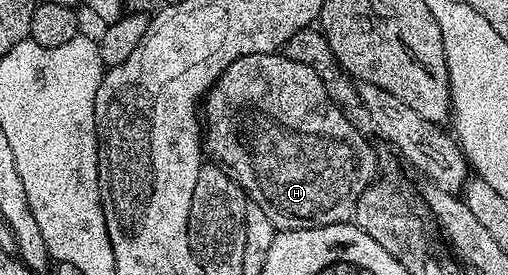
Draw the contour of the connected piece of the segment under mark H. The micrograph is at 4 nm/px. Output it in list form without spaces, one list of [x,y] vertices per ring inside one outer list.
[[[262,53],[259,55],[248,55],[239,57],[227,65],[225,72],[213,82],[213,87],[209,91],[203,103],[203,147],[214,164],[223,168],[239,186],[245,190],[246,196],[251,200],[252,206],[263,209],[267,213],[271,225],[278,231],[298,231],[308,227],[326,227],[336,223],[348,223],[352,220],[353,212],[357,210],[357,202],[370,183],[379,175],[379,159],[373,152],[373,147],[361,136],[361,131],[341,112],[342,108],[329,99],[327,89],[323,81],[319,81],[319,76],[307,69],[307,65],[299,65],[299,61],[291,61],[283,53]]]

